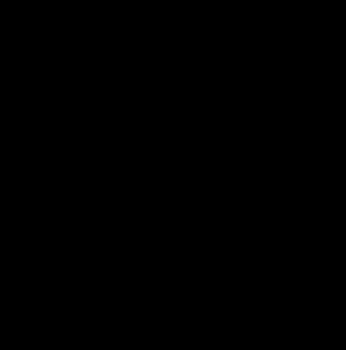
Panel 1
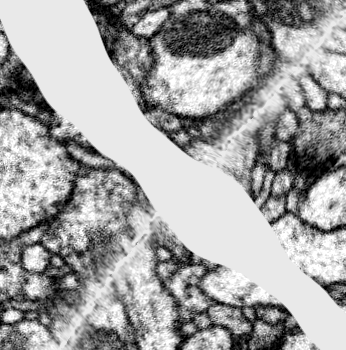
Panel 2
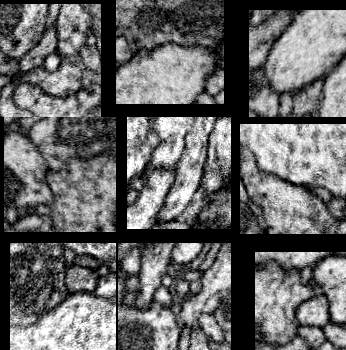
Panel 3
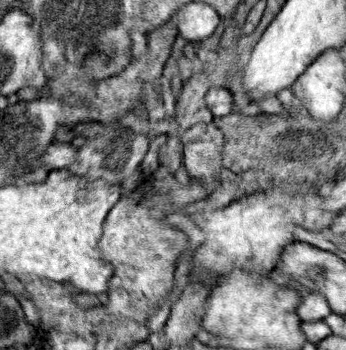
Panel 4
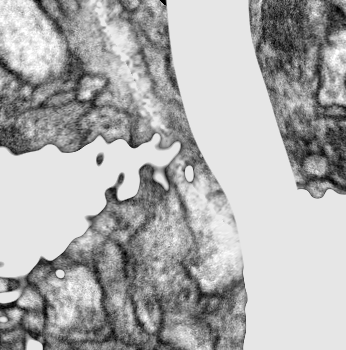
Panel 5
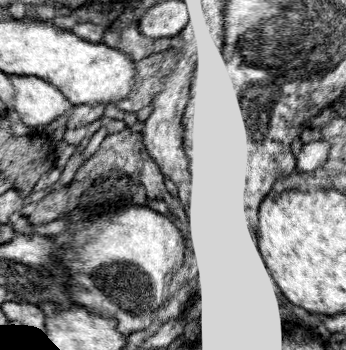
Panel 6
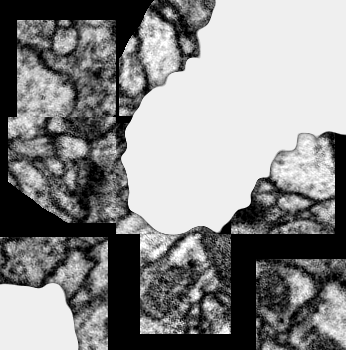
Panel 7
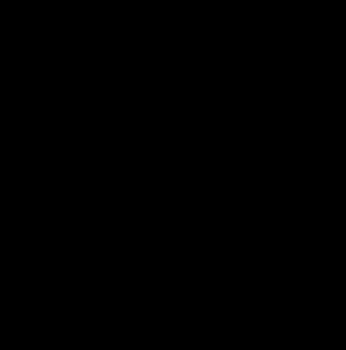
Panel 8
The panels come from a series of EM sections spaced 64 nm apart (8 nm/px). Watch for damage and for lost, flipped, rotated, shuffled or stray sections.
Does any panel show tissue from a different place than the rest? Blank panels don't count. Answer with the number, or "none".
none

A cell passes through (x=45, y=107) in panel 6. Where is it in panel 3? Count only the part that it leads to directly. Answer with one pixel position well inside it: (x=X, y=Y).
(x=342, y=92)

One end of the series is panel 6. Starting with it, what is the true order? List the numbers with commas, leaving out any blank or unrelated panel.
6, 2, 7, 4, 5, 3

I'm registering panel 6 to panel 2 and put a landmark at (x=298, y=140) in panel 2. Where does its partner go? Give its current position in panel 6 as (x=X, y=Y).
(x=47, y=167)

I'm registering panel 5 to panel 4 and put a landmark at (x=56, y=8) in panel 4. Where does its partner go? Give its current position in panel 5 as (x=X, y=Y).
(x=304, y=26)

